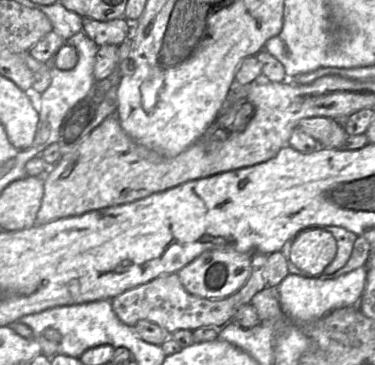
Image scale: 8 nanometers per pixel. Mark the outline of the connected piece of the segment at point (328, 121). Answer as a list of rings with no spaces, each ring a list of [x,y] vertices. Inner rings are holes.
[[[329,117],[301,119],[297,128],[317,140],[322,147],[340,148],[348,137],[344,123]]]

